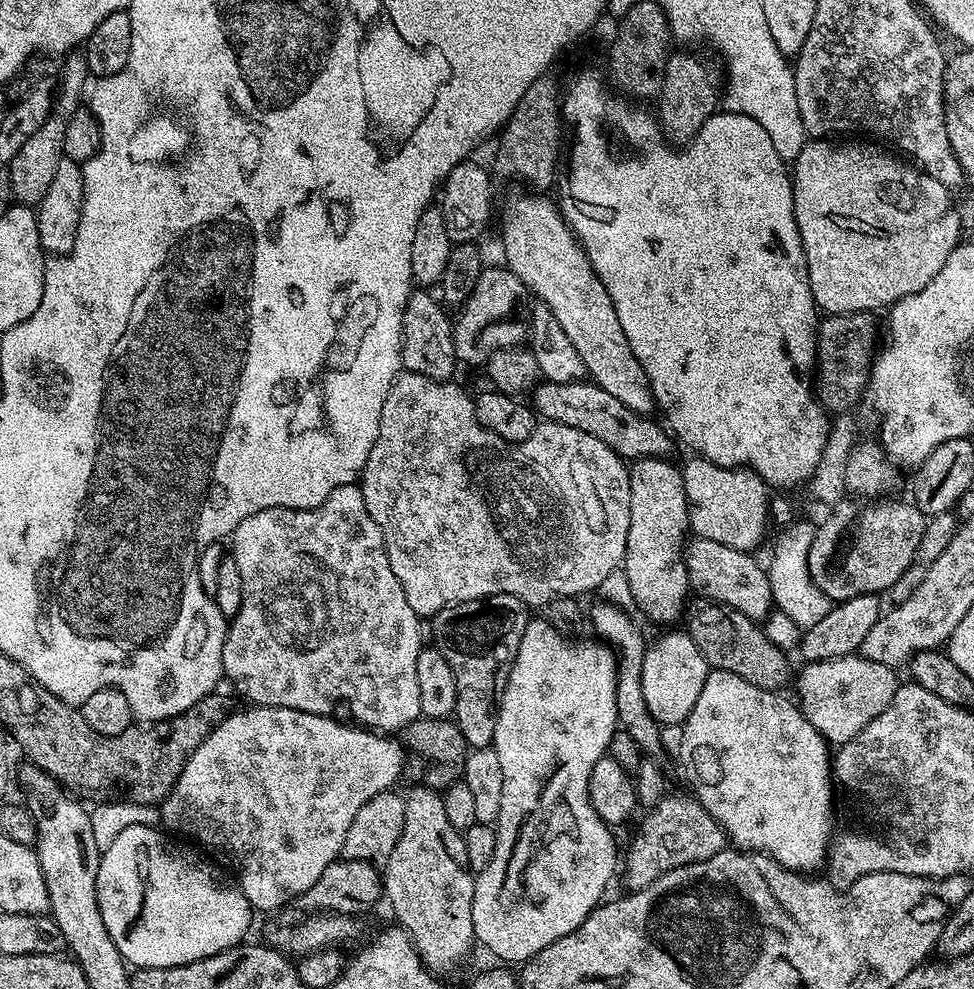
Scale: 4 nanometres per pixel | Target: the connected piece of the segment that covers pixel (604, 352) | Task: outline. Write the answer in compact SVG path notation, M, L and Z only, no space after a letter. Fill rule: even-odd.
M544 194L532 195L536 196L520 198L510 206L504 226L503 263L527 286L529 293L539 303L553 312L559 325L566 330L567 337L574 342L591 383L602 386L602 390L607 390L613 398L618 398L622 406L648 416L656 408L656 399L646 378L646 370L642 370L642 362L634 358L630 342L626 342L622 322L618 322L618 314L614 310L614 302L610 302L610 294L606 294L606 286L602 286L602 282L596 277L596 272L590 266L590 258L585 254L576 235L572 233L572 228L565 222L564 213L560 211L557 201L547 200L544 197L547 195Z

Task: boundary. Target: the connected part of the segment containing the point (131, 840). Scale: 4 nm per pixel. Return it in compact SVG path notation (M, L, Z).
M141 822L134 826L126 826L126 830L122 830L122 834L118 834L118 838L114 838L114 842L110 842L110 846L103 849L100 857L100 865L98 866L98 878L96 879L96 893L98 894L98 910L102 914L102 922L106 922L106 930L110 930L110 938L114 938L114 946L118 946L118 950L122 954L122 958L133 969L142 968L169 968L170 966L182 966L189 964L195 960L200 960L204 956L213 956L219 952L226 951L227 948L235 948L237 944L245 939L244 936L248 932L248 927L252 924L252 916L254 917L254 909L249 904L248 899L244 897L243 890L235 883L227 884L222 877L216 873L216 868L208 860L200 860L200 856L195 852L197 849L183 848L175 839L169 838L159 827L151 828L148 822Z

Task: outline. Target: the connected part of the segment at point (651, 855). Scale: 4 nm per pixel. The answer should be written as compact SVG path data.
M665 794L637 826L628 846L628 857L622 860L622 876L624 872L628 892L650 886L670 870L690 866L694 862L706 862L706 858L714 858L714 854L725 851L726 837L722 826L701 806L695 795L687 795Z

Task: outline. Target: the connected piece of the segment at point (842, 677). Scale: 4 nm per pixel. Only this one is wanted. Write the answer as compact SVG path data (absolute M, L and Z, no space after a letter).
M813 660L805 663L800 677L796 680L796 696L801 716L808 719L816 732L823 734L829 745L839 746L850 742L886 706L890 706L890 698L894 698L898 687L897 669L885 664L848 664L852 662L825 662Z

